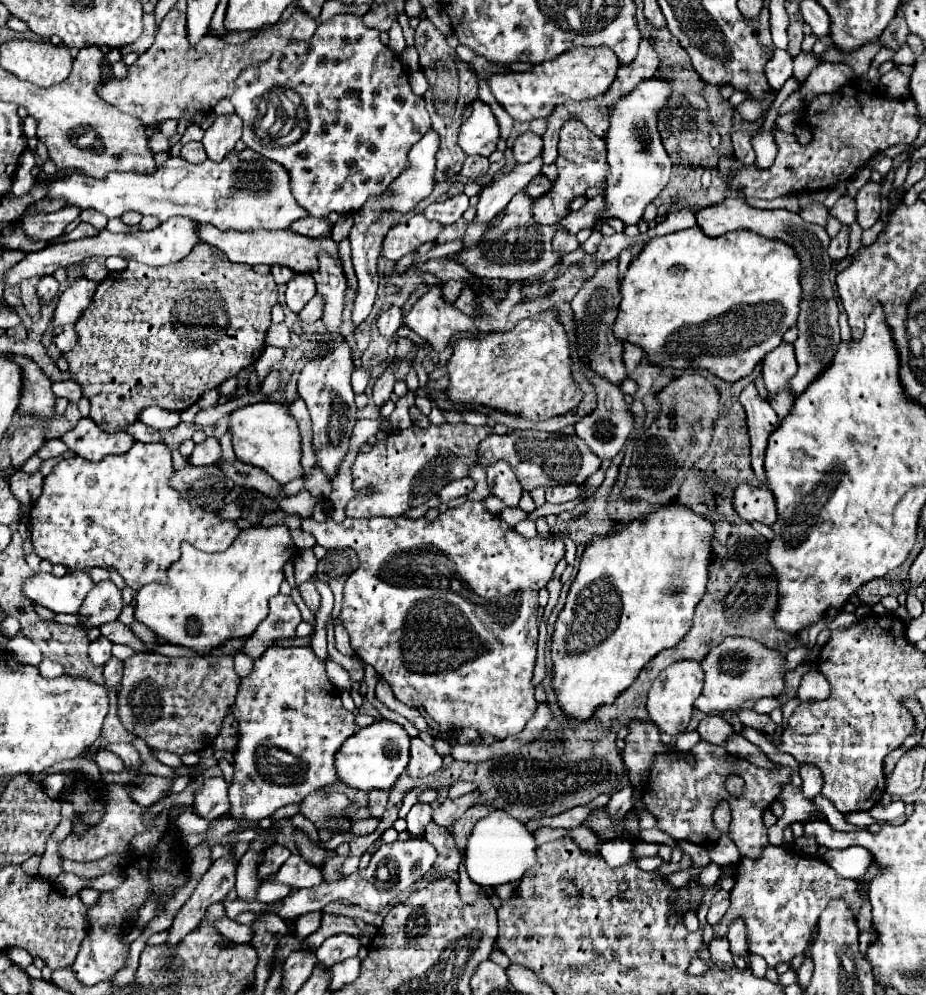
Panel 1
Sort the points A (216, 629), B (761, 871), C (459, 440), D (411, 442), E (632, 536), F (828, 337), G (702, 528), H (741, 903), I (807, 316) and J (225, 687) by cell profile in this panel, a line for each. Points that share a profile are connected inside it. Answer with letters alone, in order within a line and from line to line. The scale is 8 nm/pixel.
A
B H
C D
E G
F I
J

